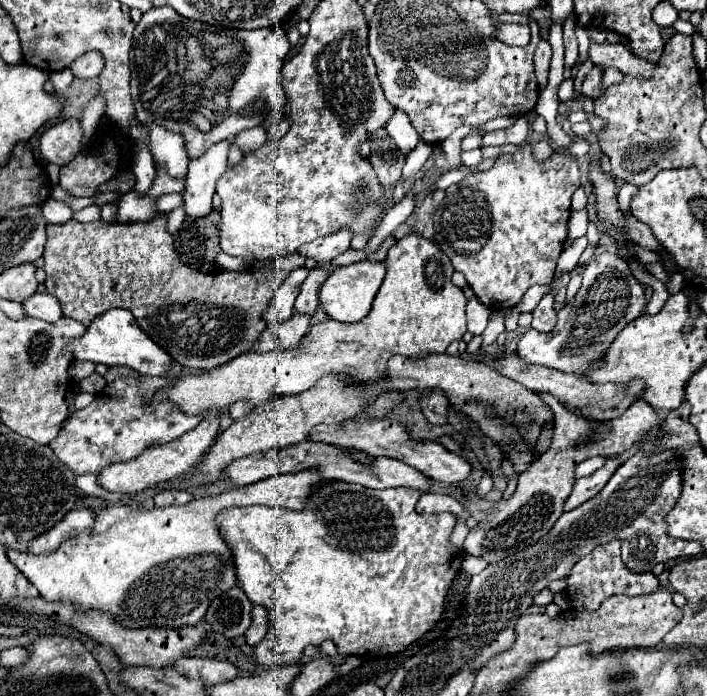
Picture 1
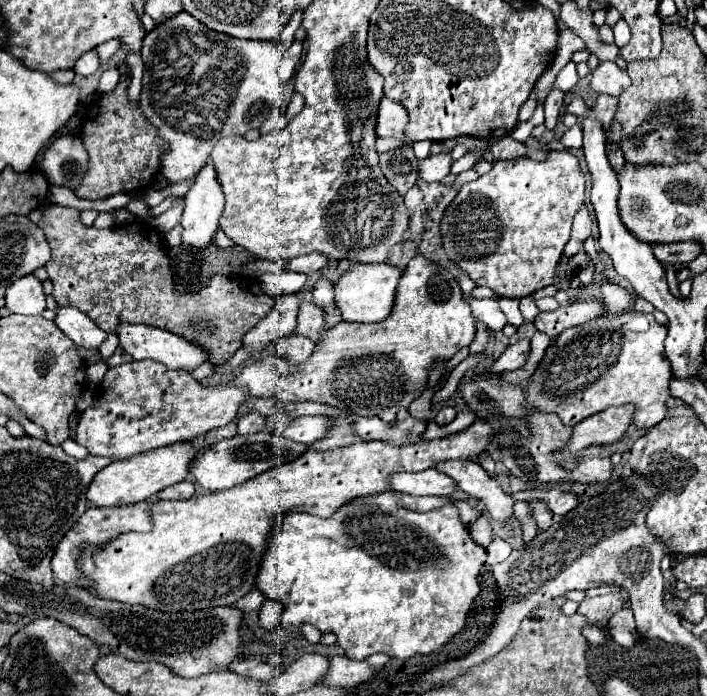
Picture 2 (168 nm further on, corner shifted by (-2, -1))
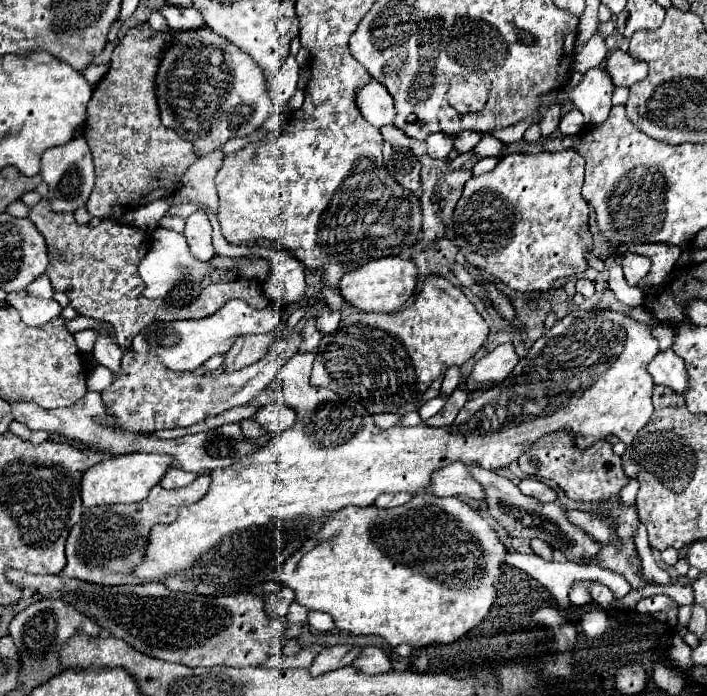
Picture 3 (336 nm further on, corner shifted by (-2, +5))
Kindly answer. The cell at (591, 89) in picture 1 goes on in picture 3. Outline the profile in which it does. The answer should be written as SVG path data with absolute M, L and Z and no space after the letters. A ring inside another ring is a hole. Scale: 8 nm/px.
M619 48L613 50L611 56L607 58L607 70L609 70L615 86L627 86L627 88L635 82L645 80L645 76L647 76L647 64Z

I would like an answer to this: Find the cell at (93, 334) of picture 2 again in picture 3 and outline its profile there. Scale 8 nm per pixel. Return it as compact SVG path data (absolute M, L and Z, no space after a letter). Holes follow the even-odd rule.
M99 334L97 342L95 342L95 348L93 348L93 356L101 366L105 366L105 368L109 368L111 372L117 374L119 368L121 368L123 348L119 348L119 344L111 336Z

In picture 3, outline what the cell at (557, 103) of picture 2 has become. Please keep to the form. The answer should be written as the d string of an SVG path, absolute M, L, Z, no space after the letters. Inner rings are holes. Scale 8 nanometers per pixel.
M555 104L553 108L547 110L543 122L539 124L541 126L541 136L549 138L559 128L559 122L561 122L561 108L559 108L559 104Z

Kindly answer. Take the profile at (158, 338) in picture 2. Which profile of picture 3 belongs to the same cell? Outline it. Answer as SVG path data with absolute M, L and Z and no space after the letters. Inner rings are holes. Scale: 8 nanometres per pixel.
M233 298L233 300L227 300L215 314L199 318L199 320L149 324L133 338L133 350L155 354L171 370L195 370L211 356L225 354L239 336L273 332L283 320L285 320L285 312L275 304L267 304L265 308L257 310L249 306L245 300Z

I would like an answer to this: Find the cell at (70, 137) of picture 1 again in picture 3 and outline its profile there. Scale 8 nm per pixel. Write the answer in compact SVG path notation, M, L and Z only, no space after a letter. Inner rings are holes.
M83 136L71 140L69 144L49 148L43 154L41 164L43 164L41 178L49 186L49 196L47 198L49 198L49 204L51 204L53 212L57 212L57 214L75 212L77 208L87 204L89 194L91 194L91 190L95 186L95 170L93 170L93 160L91 160L89 146L87 146Z

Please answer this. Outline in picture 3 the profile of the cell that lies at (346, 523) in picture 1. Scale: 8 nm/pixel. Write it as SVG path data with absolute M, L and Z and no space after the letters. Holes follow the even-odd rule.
M419 492L415 494L407 504L397 506L397 508L387 508L387 510L379 510L375 506L369 508L343 508L343 512L329 516L329 520L323 526L321 536L315 536L311 540L305 542L305 548L297 550L279 570L279 580L295 590L295 600L309 608L309 610L319 610L319 612L327 612L333 616L335 626L339 630L351 632L351 634L375 634L385 638L391 646L399 646L399 644L413 644L413 646L427 646L427 644L451 644L457 642L459 638L463 638L471 628L475 628L477 624L481 624L495 598L497 598L497 590L495 584L499 582L499 578L503 576L501 572L501 564L505 564L505 554L507 548L501 544L497 532L491 528L491 524L481 518L469 504L465 504L459 498L439 498L431 492Z

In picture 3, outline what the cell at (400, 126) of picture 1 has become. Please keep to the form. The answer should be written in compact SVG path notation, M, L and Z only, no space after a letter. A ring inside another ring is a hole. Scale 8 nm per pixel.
M369 80L365 86L361 86L355 94L355 102L359 112L363 114L363 118L381 128L385 124L393 124L393 116L395 116L395 106L393 106L393 98L387 92L385 86L381 86L377 80Z

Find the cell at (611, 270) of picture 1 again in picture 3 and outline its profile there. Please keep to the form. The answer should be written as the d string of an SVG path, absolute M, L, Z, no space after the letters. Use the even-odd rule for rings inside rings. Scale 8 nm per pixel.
M511 342L493 348L487 356L483 356L481 360L475 362L471 376L465 380L467 390L475 392L475 390L503 382L511 374L511 370L515 368L517 362L519 362L519 358L517 358Z

